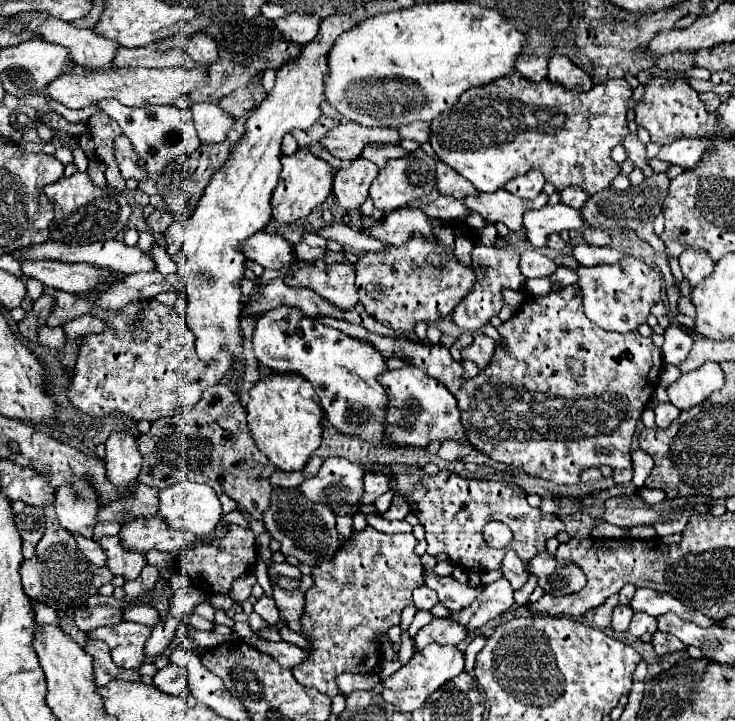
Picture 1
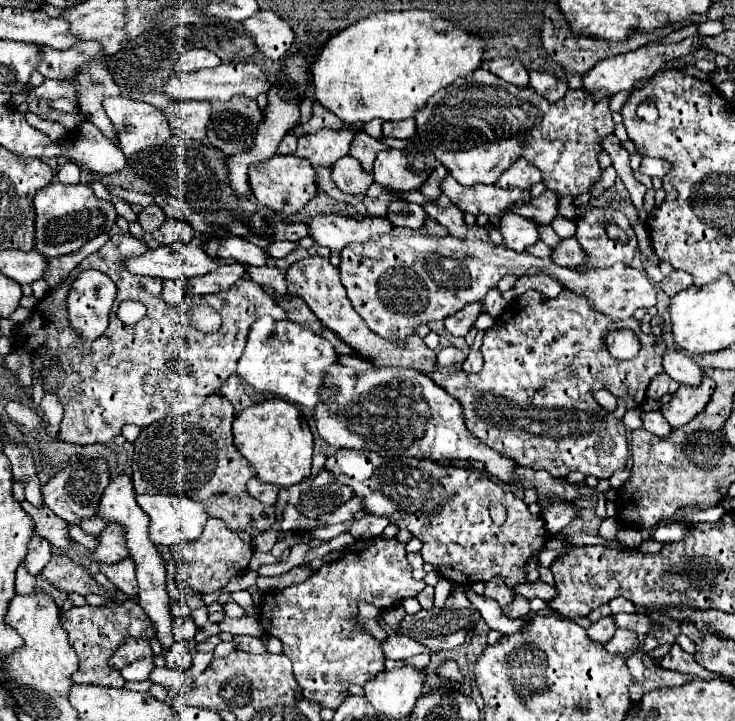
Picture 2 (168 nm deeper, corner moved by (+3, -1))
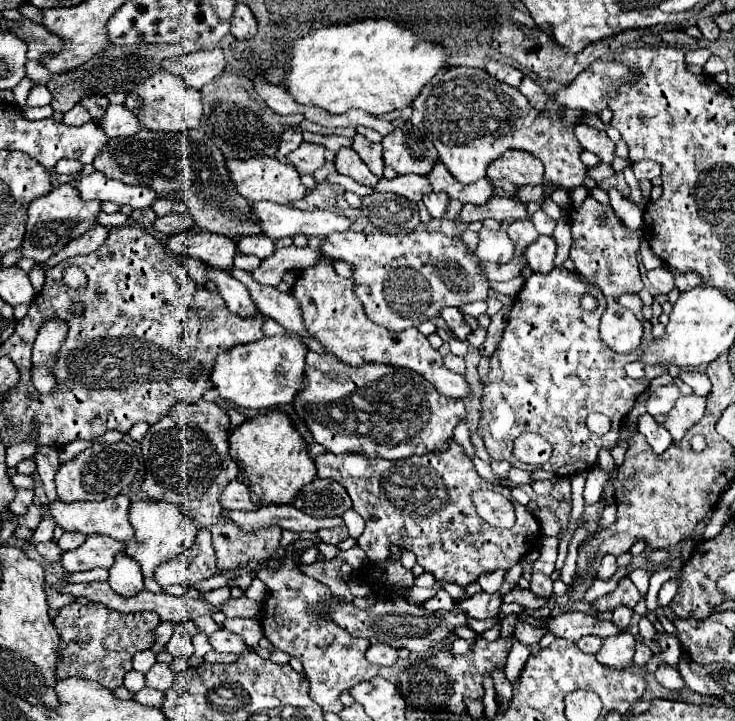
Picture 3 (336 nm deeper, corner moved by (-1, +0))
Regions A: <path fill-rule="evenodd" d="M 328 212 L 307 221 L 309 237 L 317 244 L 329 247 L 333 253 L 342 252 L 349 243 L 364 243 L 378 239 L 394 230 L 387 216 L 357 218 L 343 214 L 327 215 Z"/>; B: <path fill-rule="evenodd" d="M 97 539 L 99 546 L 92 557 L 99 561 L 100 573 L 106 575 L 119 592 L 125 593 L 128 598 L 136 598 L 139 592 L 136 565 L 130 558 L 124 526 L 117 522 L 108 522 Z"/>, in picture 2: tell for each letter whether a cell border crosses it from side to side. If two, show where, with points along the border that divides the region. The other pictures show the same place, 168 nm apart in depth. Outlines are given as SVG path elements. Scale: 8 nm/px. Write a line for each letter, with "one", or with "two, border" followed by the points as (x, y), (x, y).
A: one
B: two, border (129, 558), (126, 557), (110, 563), (99, 562)

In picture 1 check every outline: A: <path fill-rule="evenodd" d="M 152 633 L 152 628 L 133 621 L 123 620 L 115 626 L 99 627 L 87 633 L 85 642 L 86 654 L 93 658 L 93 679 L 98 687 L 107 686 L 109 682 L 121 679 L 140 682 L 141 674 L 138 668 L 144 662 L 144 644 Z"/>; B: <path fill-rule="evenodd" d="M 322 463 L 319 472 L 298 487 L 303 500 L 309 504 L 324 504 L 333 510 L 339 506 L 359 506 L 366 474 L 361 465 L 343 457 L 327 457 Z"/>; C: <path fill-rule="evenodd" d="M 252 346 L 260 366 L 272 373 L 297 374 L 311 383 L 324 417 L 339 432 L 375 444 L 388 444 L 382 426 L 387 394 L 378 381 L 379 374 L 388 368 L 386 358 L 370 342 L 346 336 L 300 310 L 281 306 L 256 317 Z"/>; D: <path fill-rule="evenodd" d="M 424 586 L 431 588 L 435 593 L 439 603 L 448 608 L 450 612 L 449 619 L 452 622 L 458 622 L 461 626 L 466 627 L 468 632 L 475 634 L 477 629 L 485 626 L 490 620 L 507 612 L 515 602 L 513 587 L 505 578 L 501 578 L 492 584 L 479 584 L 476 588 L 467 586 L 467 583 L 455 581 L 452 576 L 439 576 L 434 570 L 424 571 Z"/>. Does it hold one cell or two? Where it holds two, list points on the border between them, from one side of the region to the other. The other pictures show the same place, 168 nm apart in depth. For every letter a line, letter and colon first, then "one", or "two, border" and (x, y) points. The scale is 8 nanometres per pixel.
A: two, border (87, 638), (102, 640), (108, 647), (112, 661), (120, 667), (137, 670)
B: one
C: one
D: two, border (485, 584), (470, 603), (450, 613)

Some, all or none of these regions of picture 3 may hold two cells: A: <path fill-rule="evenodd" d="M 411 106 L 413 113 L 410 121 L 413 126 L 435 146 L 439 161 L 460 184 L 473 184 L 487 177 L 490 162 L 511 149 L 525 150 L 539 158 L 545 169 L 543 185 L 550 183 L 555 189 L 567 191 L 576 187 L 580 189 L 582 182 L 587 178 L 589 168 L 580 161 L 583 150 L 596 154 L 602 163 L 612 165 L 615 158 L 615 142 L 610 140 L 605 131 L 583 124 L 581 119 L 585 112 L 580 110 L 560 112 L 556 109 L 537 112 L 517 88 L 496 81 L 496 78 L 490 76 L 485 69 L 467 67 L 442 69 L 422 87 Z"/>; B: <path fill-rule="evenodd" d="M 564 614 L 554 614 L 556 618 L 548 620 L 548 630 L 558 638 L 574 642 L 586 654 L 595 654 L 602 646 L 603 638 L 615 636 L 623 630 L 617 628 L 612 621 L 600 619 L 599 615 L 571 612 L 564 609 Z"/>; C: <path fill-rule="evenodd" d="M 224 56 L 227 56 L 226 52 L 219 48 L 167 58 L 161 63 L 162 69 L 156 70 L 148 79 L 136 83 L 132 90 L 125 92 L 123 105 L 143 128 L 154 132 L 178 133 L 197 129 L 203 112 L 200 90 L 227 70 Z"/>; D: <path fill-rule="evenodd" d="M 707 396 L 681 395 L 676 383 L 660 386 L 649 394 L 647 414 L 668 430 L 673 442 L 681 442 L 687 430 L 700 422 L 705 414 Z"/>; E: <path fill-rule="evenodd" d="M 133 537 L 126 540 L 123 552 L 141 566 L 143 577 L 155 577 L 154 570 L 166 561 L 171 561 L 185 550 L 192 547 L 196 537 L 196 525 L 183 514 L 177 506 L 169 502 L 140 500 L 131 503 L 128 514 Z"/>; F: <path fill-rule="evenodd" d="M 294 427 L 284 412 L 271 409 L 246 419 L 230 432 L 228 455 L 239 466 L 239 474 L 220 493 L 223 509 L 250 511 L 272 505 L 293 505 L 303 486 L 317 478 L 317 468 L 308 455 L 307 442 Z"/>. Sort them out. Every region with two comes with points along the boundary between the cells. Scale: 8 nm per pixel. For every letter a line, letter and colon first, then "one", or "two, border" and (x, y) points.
A: two, border (581, 123), (578, 123), (573, 128), (572, 133), (584, 149)
B: two, border (602, 639), (597, 635), (589, 634), (584, 635), (575, 643)
C: two, border (162, 69), (178, 74), (192, 88), (199, 91)
D: two, border (680, 394), (668, 411), (654, 417)
E: one
F: two, border (236, 479), (239, 479), (248, 487), (248, 497), (258, 507)

